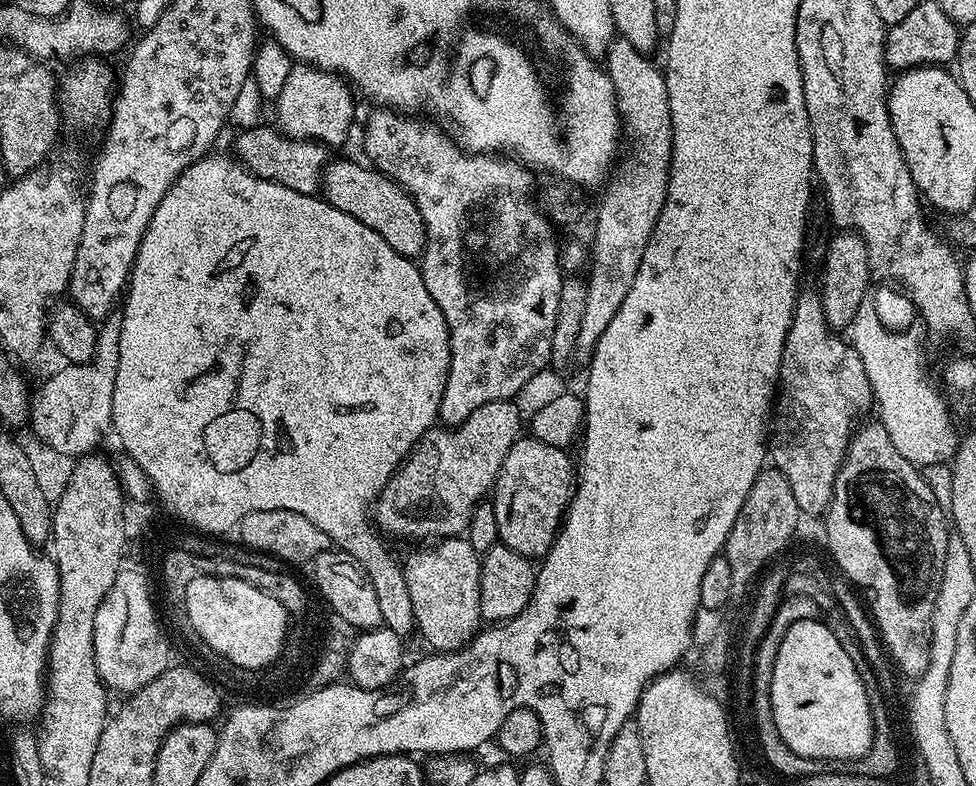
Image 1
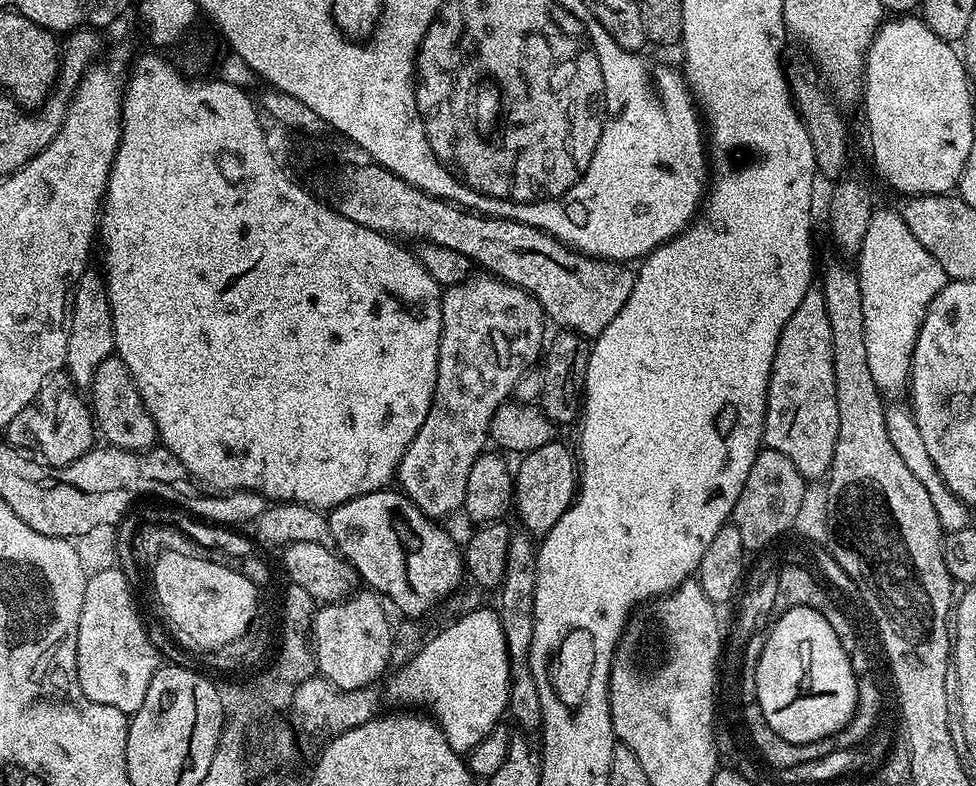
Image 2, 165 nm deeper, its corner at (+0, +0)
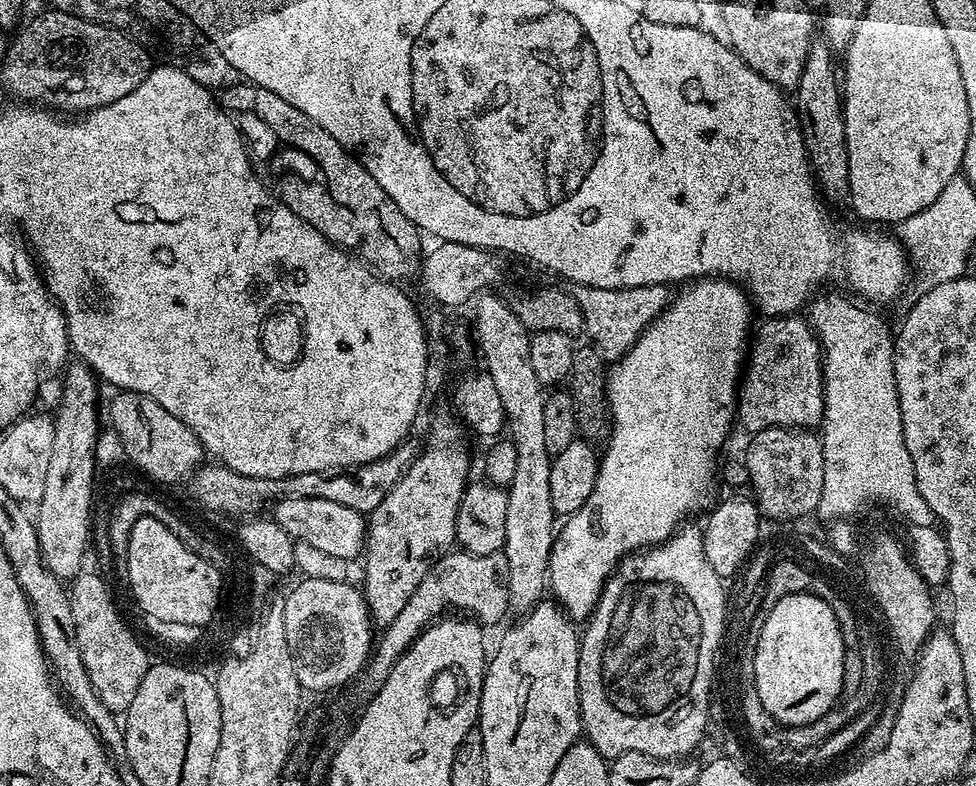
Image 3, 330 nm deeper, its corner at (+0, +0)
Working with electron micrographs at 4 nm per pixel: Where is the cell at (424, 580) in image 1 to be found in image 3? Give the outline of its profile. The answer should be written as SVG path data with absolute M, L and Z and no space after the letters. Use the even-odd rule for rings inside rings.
M286 497L274 504L274 519L293 541L310 542L317 550L326 554L334 554L349 562L355 561L366 547L365 513L342 506L341 503L330 502L327 498Z

